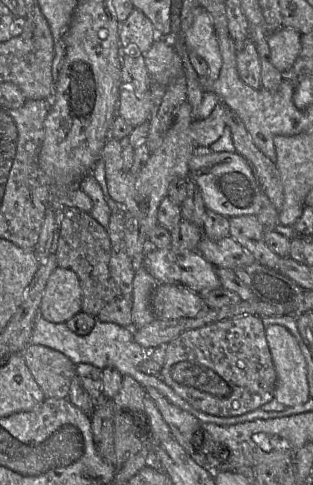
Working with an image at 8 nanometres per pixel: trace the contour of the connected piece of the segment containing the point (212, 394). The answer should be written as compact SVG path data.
M245 315L182 332L166 345L165 364L160 376L194 408L210 415L232 417L260 408L275 398L277 381L263 319L256 315Z

